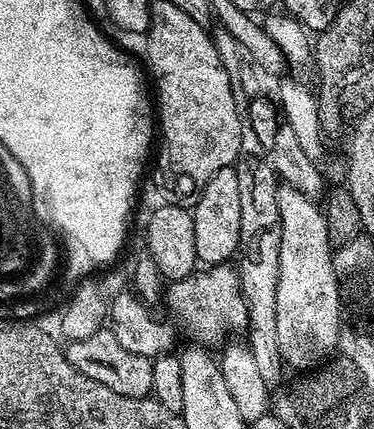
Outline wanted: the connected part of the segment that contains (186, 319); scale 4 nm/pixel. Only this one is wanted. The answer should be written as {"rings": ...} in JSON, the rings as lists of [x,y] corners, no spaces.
{"rings":[[[230,264],[213,265],[202,271],[196,271],[180,281],[170,282],[165,289],[165,301],[167,297],[172,315],[191,336],[192,342],[203,347],[212,347],[230,329],[243,331],[248,328],[247,305],[240,289],[239,274]]]}

